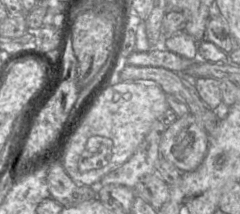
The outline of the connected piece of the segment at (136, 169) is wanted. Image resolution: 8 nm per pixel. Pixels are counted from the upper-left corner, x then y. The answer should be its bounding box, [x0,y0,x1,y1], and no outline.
[99,120,166,188]

